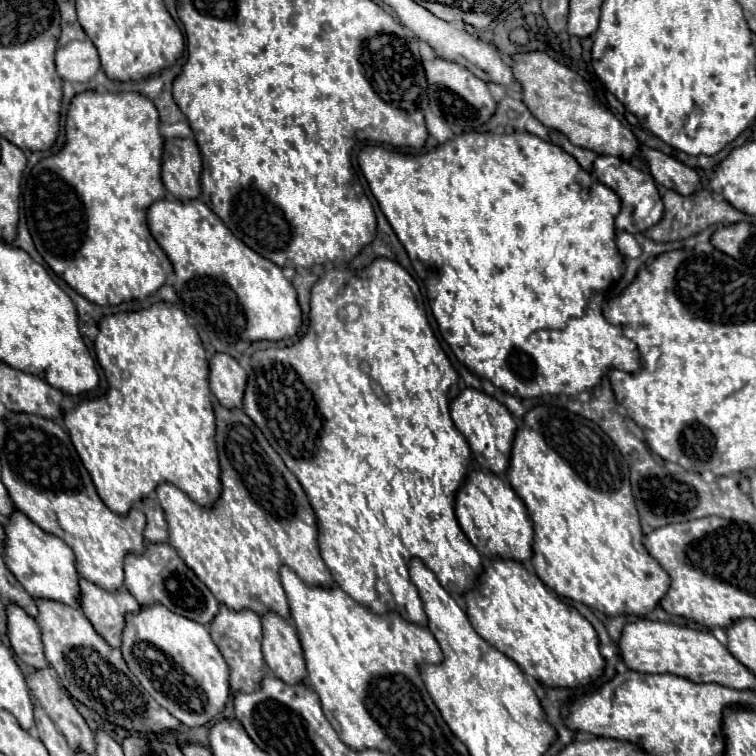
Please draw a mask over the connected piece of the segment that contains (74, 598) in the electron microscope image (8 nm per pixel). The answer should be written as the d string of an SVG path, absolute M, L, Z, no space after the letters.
M16 510L10 518L4 520L6 530L6 546L4 560L16 580L24 586L24 590L34 598L54 600L60 604L68 604L72 608L80 608L80 572L76 568L76 556L72 556L72 548L64 544L60 538L42 532L32 520L28 520L20 510Z

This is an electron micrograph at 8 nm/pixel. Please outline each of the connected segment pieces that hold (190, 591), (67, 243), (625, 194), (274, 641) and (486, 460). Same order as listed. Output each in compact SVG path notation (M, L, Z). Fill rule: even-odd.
M148 544L146 554L126 556L124 572L126 588L138 600L140 606L162 604L174 614L190 618L198 624L210 624L220 610L220 602L214 598L214 594L206 588L204 582L198 580L198 576L184 564L184 560L170 544ZM152 554L158 554L158 558L152 560Z
M82 92L82 94L74 96L74 100L70 104L70 112L68 112L68 118L66 118L66 146L58 154L54 154L50 158L44 158L32 170L32 180L28 180L26 188L22 188L26 222L28 222L30 234L34 238L36 250L46 260L46 264L70 288L74 288L78 294L82 294L88 302L94 302L94 304L100 304L100 306L118 306L118 304L130 302L130 300L144 300L150 294L154 294L160 286L164 286L168 274L172 274L172 262L168 260L164 250L152 238L150 228L148 228L148 220L146 220L146 210L154 202L158 202L158 200L162 200L166 196L166 190L164 190L164 184L162 184L162 178L160 178L160 172L162 172L162 152L164 152L164 138L160 134L160 118L158 118L156 106L148 98L144 98L142 94L136 94L136 92L122 92L122 94Z
M598 156L594 160L594 174L602 184L612 188L620 196L622 210L616 216L616 228L618 230L626 230L626 232L632 232L632 234L646 232L648 228L658 224L660 218L664 216L664 204L662 204L662 198L656 190L652 176L648 172L638 170L632 162L616 158L616 156Z
M278 614L262 616L264 640L262 652L270 672L286 684L300 684L306 680L306 662L296 628Z
M466 388L460 392L460 396L450 404L450 412L452 412L452 420L456 424L456 428L464 434L464 438L468 440L468 446L476 458L476 462L502 476L508 470L510 464L510 452L512 452L512 442L514 442L514 434L518 430L516 420L512 418L512 414L508 412L508 408L504 404L500 404L498 400L490 398L484 392Z

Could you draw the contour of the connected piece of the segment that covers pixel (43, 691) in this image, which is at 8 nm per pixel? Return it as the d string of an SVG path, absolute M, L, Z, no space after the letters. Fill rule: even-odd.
M54 668L36 670L32 676L26 678L28 686L38 700L40 708L50 716L50 720L58 726L58 730L64 734L68 746L74 752L86 752L96 754L96 740L80 712L74 708L68 692L58 680L58 674Z

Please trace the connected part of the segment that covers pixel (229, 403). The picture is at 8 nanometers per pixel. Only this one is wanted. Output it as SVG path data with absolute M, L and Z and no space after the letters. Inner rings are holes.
M214 354L210 360L210 388L224 408L242 408L246 382L244 368L232 356Z

